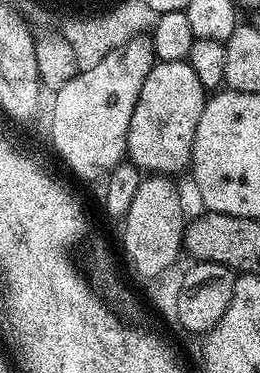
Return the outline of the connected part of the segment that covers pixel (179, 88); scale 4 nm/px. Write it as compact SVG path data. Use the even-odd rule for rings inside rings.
M189 60L154 64L132 111L126 140L129 160L150 175L175 175L185 169L187 172L194 160L196 123L200 123L207 100L208 90L200 83L196 71L192 71Z

